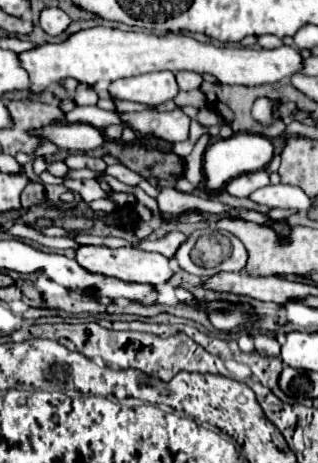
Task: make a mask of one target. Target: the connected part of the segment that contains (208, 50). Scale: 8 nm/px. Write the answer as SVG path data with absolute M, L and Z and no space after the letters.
M95 26L71 34L59 44L39 44L19 54L19 64L27 70L31 80L31 92L39 94L51 84L63 78L75 78L85 84L113 82L119 78L139 76L155 70L191 70L199 74L213 74L221 84L261 86L275 84L301 70L301 56L291 46L279 46L275 50L265 48L227 48L199 42L191 36L167 32L163 36L149 32L123 32L119 28Z

